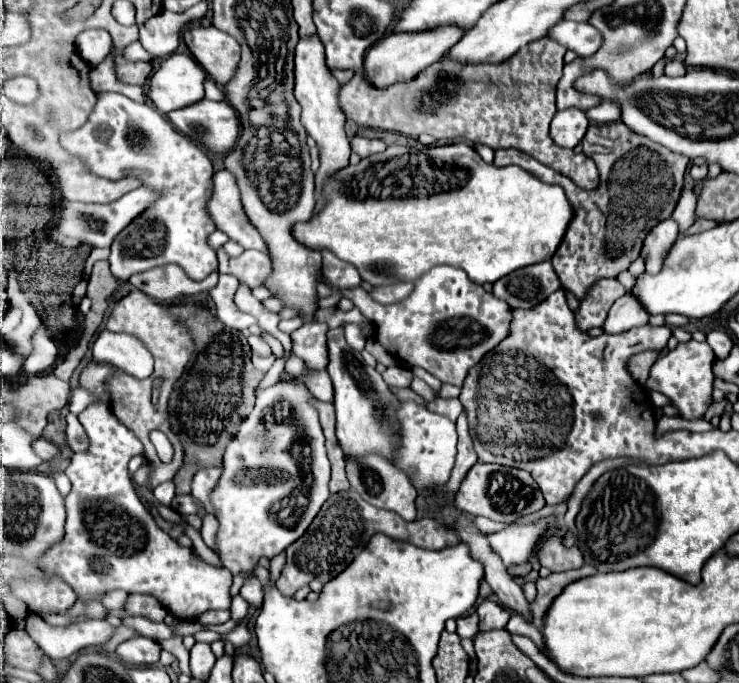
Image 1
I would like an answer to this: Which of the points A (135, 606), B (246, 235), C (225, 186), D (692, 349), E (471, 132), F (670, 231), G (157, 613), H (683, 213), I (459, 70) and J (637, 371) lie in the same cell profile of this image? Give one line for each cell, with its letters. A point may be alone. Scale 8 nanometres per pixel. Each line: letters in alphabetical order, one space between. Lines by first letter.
A G
B C
D
E I
F
H
J

